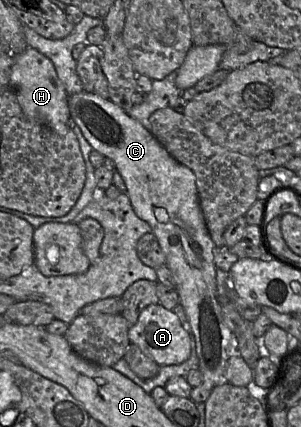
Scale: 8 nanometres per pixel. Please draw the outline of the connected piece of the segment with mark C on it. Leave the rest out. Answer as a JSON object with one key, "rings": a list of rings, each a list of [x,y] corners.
{"rings":[[[86,91],[68,96],[70,119],[75,123],[93,149],[109,158],[115,164],[116,171],[122,176],[135,214],[151,227],[166,257],[176,283],[176,290],[193,332],[198,369],[203,375],[203,383],[220,384],[224,377],[229,359],[229,345],[232,332],[222,317],[218,302],[217,268],[214,263],[216,248],[200,208],[196,177],[191,169],[177,162],[156,140],[149,130],[132,119],[121,107],[110,99],[104,99]]]}

